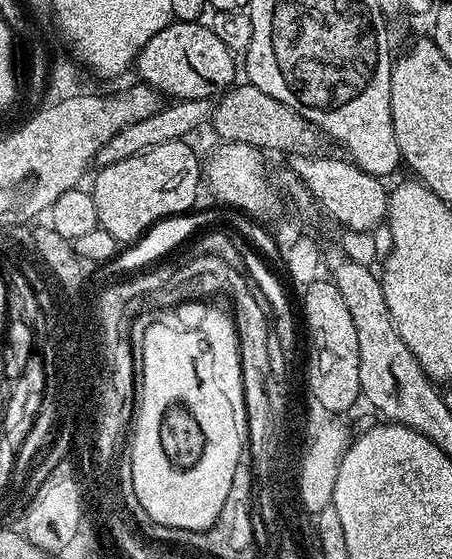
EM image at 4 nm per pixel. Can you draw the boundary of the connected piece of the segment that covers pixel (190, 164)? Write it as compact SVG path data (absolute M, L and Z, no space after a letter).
M186 140L161 143L121 163L96 172L95 182L89 185L93 203L97 205L99 229L118 243L134 243L155 224L166 217L186 214L192 208L201 189L201 161Z

